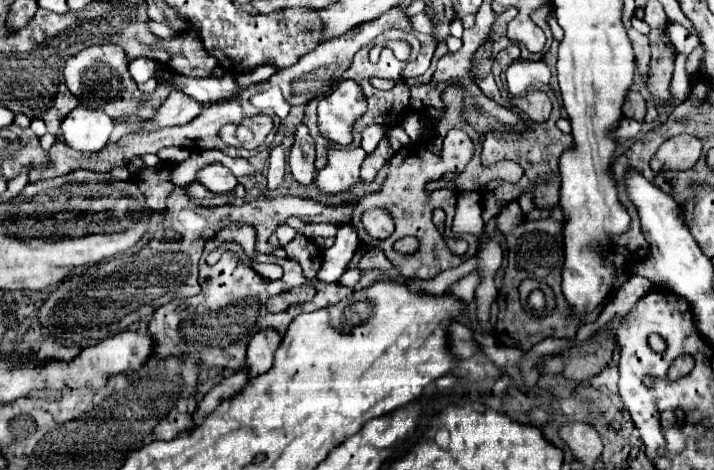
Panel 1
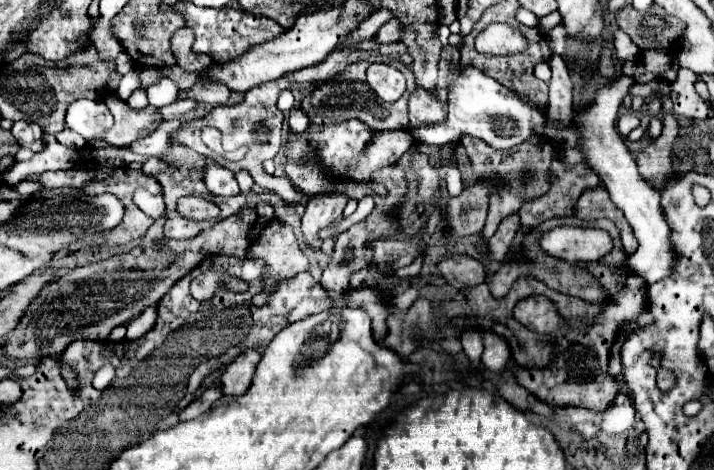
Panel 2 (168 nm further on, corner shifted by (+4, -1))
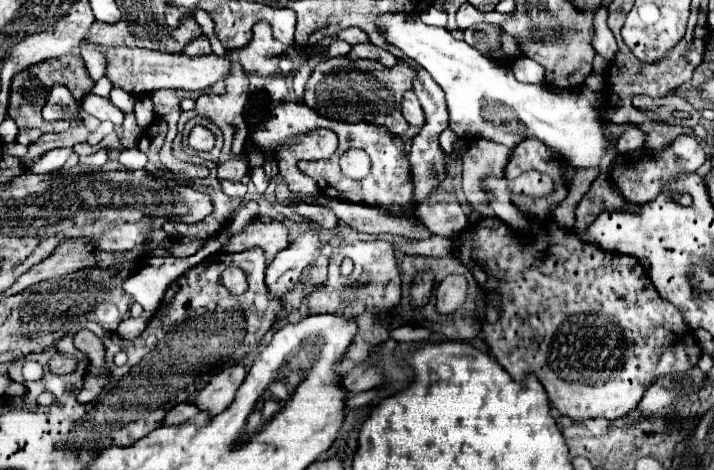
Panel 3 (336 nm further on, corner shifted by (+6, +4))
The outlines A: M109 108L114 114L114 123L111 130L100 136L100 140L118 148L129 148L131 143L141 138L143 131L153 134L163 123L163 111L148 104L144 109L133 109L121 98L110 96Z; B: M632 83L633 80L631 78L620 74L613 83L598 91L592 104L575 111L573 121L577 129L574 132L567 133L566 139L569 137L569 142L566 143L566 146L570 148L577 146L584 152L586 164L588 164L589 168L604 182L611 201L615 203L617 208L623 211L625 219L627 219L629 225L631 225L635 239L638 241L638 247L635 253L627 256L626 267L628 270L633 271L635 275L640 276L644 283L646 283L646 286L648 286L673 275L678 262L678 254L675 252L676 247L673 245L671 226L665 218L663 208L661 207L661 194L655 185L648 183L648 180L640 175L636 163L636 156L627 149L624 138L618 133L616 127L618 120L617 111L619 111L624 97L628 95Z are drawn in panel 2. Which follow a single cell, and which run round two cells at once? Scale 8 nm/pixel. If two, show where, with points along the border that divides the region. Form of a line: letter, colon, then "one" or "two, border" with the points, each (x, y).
A: one
B: one

